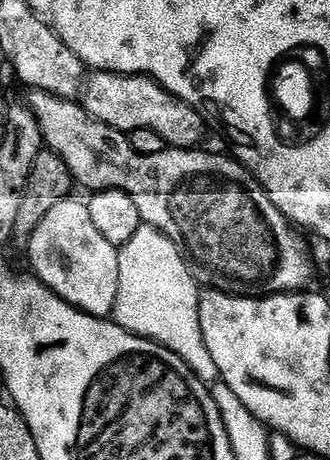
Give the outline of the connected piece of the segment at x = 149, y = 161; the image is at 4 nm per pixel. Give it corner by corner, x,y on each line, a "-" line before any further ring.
32,91
29,96
26,103
40,126
40,133
44,138
45,148
54,152
66,163
70,169
73,180
75,180
79,186
81,183
82,186
89,187
89,192
92,193
97,191
124,191
132,198
134,205
138,205
138,213
143,219
143,222
149,227
157,227
167,239
174,241
174,245
184,252
184,257
188,260
193,272
195,272
203,282
205,279
208,285
214,284
215,290
226,291
229,295
250,295
253,297
296,293
301,289
307,288
304,287
308,283
307,257
296,248
294,240
284,239
288,235
287,229
289,230
286,226
284,216
277,211
276,206
270,201
270,197
264,191
263,185
261,185
261,183
259,183
241,163
237,163
235,158
229,157
227,154
225,154
226,156
211,155
210,152
204,151
205,149
185,149
182,147
168,147
162,153
139,155
138,153
134,153
134,149
128,144
128,137
125,132
115,131
110,125
106,125
97,119
90,118
90,116
84,112
83,106
81,106
79,102
73,101
72,99
60,99
58,96
51,95
45,91

